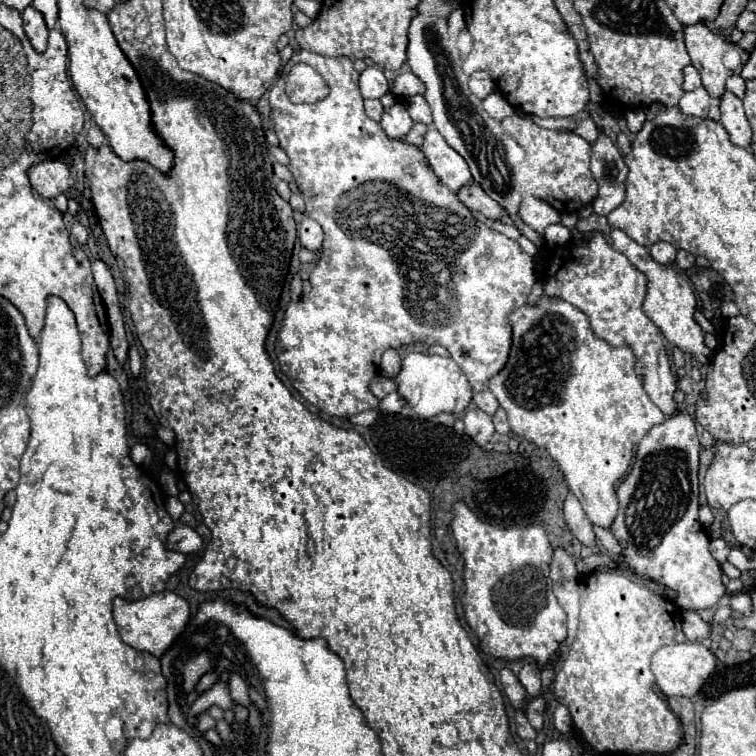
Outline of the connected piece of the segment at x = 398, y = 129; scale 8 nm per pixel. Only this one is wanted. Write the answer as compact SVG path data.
M395 104L391 106L389 110L383 112L383 118L381 118L381 126L383 130L391 136L391 138L397 138L397 140L403 140L407 136L407 132L413 128L413 120L407 112L407 108L403 104Z

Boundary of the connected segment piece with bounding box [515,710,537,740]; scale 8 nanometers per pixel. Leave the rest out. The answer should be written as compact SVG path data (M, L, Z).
M519 710L517 712L517 716L515 716L515 722L517 722L517 734L519 734L519 738L523 738L523 740L535 740L535 730L531 728L531 724L527 722L527 718L525 718L525 712L523 710Z

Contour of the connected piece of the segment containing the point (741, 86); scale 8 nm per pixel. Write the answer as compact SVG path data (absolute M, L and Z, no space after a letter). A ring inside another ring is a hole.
M733 74L727 78L727 90L735 92L739 98L743 98L743 92L745 92L745 80L739 76L739 74Z

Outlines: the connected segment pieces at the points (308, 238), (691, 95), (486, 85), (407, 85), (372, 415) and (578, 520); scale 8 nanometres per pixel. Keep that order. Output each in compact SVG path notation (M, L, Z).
M305 218L299 224L299 240L309 250L321 250L321 242L323 242L323 230L321 230L321 226L315 220Z
M699 86L699 88L695 88L693 92L685 92L685 94L681 96L679 108L681 108L683 114L697 116L697 118L707 118L709 100L711 100L711 96L707 94L707 90L705 90L703 86Z
M473 72L469 76L469 88L477 98L485 98L495 90L495 82L491 80L491 76L487 72Z
M403 72L403 74L399 74L399 76L395 78L395 84L393 84L391 92L393 92L397 98L407 100L407 98L411 98L411 96L415 96L415 94L423 94L423 92L425 92L425 86L423 86L423 82L421 82L413 72Z
M367 410L367 412L361 412L359 416L349 418L349 420L351 420L353 424L359 424L359 426L369 426L369 424L373 424L373 422L377 420L379 414L381 414L379 410Z
M569 494L565 498L565 504L563 504L563 518L567 522L567 526L571 528L571 534L585 546L595 546L595 534L593 534L593 526L589 522L589 518L585 516L579 500Z

